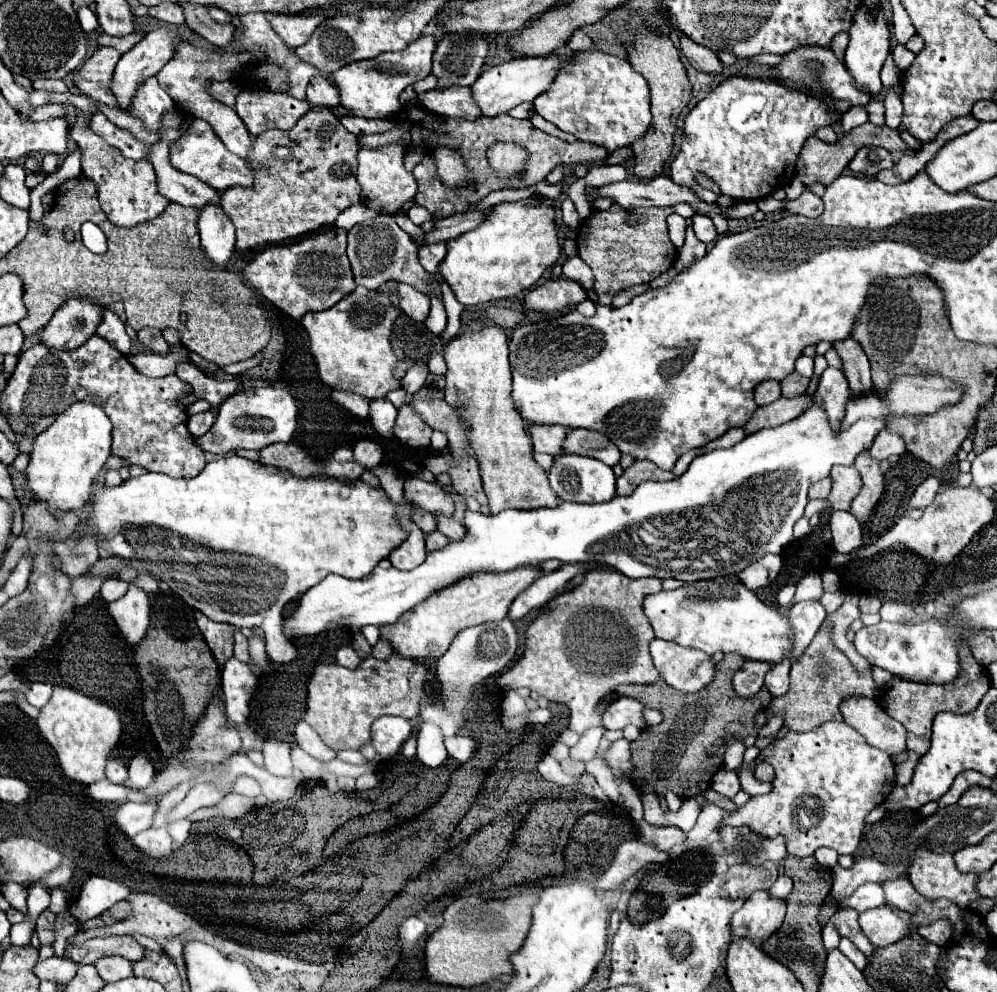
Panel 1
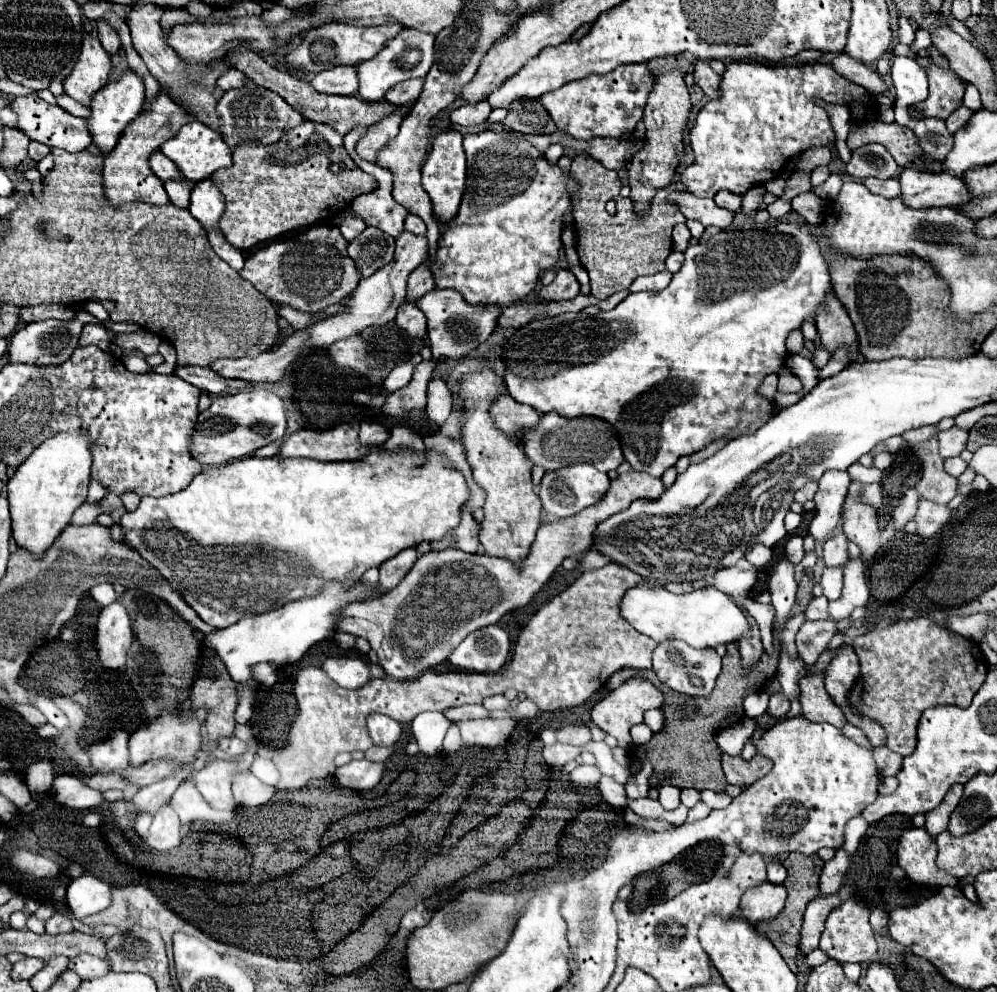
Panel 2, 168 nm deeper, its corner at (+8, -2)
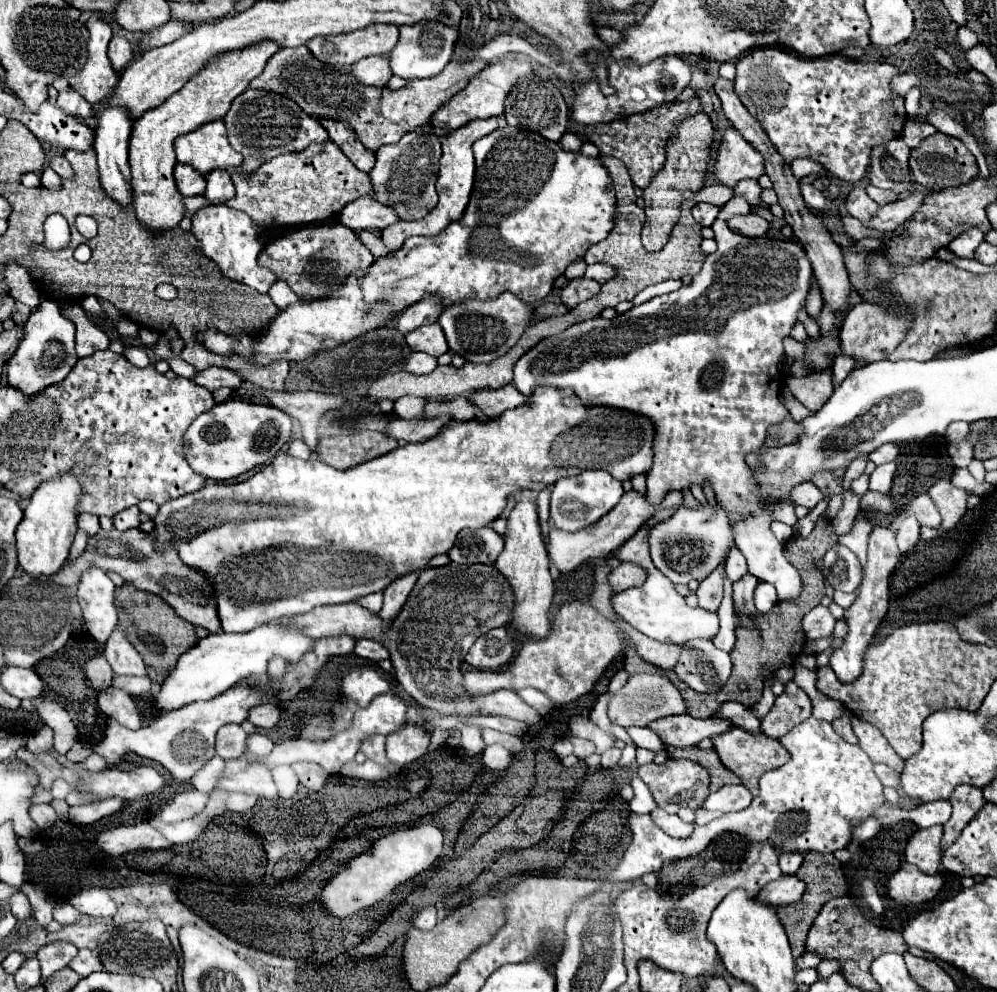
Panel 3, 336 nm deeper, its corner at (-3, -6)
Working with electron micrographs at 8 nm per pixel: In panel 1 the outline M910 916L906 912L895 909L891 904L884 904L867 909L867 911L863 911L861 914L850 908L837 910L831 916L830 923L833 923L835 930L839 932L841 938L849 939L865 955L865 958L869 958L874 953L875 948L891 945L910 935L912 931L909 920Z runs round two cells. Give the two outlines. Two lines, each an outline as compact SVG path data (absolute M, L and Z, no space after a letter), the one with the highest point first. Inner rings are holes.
M891 904L867 909L859 916L859 924L867 939L876 948L891 945L910 935L910 914L899 911Z
M840 909L831 916L830 923L833 923L835 930L839 932L841 938L849 939L865 955L865 958L869 958L874 953L876 947L861 930L858 921L859 916L860 913L853 909Z

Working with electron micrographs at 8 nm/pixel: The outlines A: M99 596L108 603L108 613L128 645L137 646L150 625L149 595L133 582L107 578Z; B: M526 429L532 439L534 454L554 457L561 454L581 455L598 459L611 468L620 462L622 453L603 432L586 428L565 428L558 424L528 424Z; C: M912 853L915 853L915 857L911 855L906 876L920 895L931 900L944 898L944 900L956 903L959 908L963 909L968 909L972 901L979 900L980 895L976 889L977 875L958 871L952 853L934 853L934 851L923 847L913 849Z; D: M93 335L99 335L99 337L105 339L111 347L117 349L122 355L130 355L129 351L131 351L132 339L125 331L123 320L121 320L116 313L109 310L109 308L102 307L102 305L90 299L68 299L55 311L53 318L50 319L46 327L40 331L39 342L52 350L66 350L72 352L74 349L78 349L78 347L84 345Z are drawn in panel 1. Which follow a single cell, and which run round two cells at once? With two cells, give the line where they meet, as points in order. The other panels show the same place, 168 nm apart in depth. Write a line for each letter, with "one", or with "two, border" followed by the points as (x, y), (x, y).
A: two, border (130, 582), (126, 591), (119, 598), (112, 600), (108, 604)
B: two, border (567, 428), (565, 438), (561, 443), (563, 453)
C: one
D: two, border (103, 307), (100, 310), (100, 320), (94, 330), (96, 334)

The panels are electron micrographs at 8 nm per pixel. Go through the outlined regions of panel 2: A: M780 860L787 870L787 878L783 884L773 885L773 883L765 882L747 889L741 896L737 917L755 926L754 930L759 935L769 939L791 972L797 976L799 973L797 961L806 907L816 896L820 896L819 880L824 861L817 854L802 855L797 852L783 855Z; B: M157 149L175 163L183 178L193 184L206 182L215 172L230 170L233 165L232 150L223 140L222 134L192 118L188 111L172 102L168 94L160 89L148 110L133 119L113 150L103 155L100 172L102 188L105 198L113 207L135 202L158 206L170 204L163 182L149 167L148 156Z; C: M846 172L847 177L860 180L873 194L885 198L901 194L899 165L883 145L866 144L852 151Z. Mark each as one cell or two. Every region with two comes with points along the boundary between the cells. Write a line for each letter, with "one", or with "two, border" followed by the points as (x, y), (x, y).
A: two, border (783, 884), (786, 896), (780, 912), (773, 918), (757, 922), (754, 925)
B: two, border (192, 120), (183, 124), (160, 148)
C: two, border (897, 175), (886, 179), (867, 176), (861, 181)

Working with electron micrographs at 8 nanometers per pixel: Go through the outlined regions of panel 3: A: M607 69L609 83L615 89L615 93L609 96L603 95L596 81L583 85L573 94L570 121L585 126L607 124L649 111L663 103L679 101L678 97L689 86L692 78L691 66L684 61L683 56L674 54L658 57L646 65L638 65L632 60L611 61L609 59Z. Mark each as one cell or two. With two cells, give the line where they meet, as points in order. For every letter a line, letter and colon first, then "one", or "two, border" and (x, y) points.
A: one

